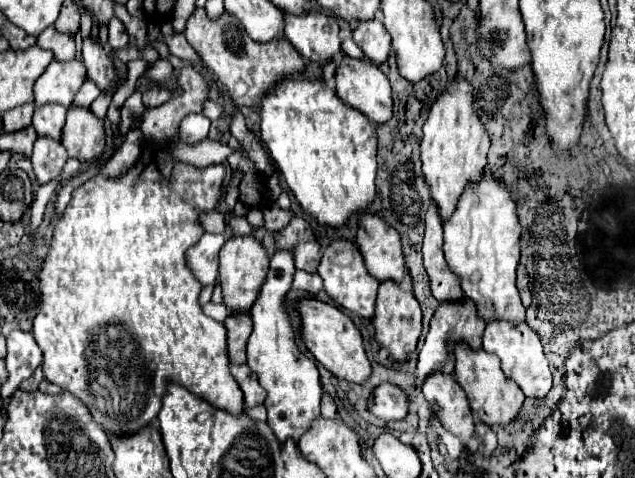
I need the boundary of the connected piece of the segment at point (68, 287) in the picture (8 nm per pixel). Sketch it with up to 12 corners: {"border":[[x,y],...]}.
{"border":[[141,144],[59,218],[45,378],[109,434],[239,412],[185,252],[225,166]]}

